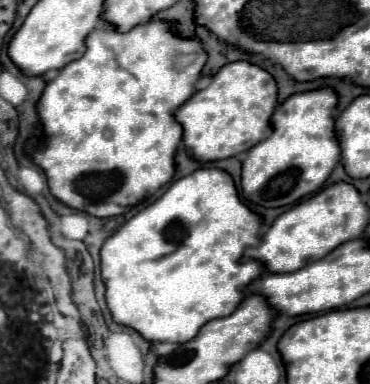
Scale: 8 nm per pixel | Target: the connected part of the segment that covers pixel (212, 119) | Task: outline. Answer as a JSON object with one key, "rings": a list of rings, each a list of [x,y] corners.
{"rings":[[[237,60],[223,66],[213,82],[195,92],[181,108],[175,110],[175,120],[183,126],[183,142],[187,152],[199,162],[215,162],[249,150],[269,134],[269,114],[277,106],[275,78],[247,60]]]}

